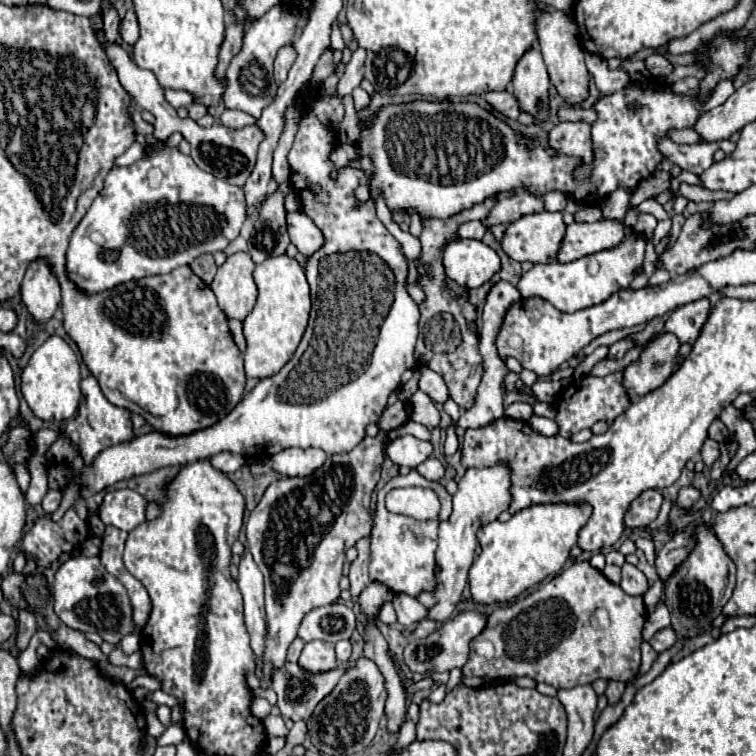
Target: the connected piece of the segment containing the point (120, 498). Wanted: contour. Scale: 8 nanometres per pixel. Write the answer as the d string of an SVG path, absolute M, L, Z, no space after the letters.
M112 490L104 494L98 516L104 524L112 524L124 532L130 532L146 520L146 504L148 502L134 490Z

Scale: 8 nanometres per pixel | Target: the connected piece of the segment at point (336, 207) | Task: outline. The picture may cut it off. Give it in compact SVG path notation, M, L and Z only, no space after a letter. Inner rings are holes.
M328 48L310 76L310 80L300 90L300 110L302 118L298 122L298 132L294 144L288 152L288 162L292 168L290 184L294 184L294 192L302 202L302 212L312 218L312 222L324 234L324 244L312 256L308 256L305 275L310 286L312 309L308 326L293 357L286 365L270 378L262 378L250 394L246 394L238 406L218 420L216 424L202 428L200 432L192 432L188 436L168 436L164 432L150 432L144 436L134 438L132 442L116 444L106 448L90 466L84 466L80 478L62 464L52 464L48 468L48 482L50 488L64 488L72 480L82 484L80 496L92 496L122 478L132 478L140 474L154 472L164 466L174 464L190 464L196 460L208 460L216 452L236 452L250 458L268 458L278 454L286 448L322 448L326 454L342 454L350 452L366 434L366 426L374 424L382 410L386 408L388 394L400 386L400 374L408 368L416 366L414 360L414 346L418 338L418 304L406 292L406 276L408 264L400 250L398 240L384 228L384 224L376 218L374 200L368 198L366 202L356 200L354 192L358 186L368 186L364 172L352 166L340 166L336 178L330 178L334 164L330 162L330 154L340 146L338 134L334 128L324 126L316 114L312 112L312 100L316 98L316 88L324 84L324 80L334 72L332 50ZM296 366L296 372L290 372Z

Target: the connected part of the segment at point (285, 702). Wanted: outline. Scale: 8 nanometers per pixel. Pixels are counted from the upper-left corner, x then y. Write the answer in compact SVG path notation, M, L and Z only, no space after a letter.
M348 660L346 664L338 664L332 672L316 672L316 674L312 674L312 672L308 672L308 670L304 670L304 668L300 668L296 662L286 662L284 668L276 668L276 672L272 672L272 684L270 684L270 686L272 686L272 688L276 690L276 694L278 694L278 708L280 708L280 714L292 718L294 722L296 722L296 720L308 720L310 714L314 712L316 704L318 704L324 696L328 696L328 694L334 690L334 686L338 684L340 676L342 676L348 668L352 668L352 664L354 664L354 660Z

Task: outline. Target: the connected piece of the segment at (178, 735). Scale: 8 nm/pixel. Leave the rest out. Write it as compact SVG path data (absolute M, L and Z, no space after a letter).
M172 724L167 730L157 739L158 746L167 746L170 744L178 745L183 742L185 737L184 729L181 726Z

